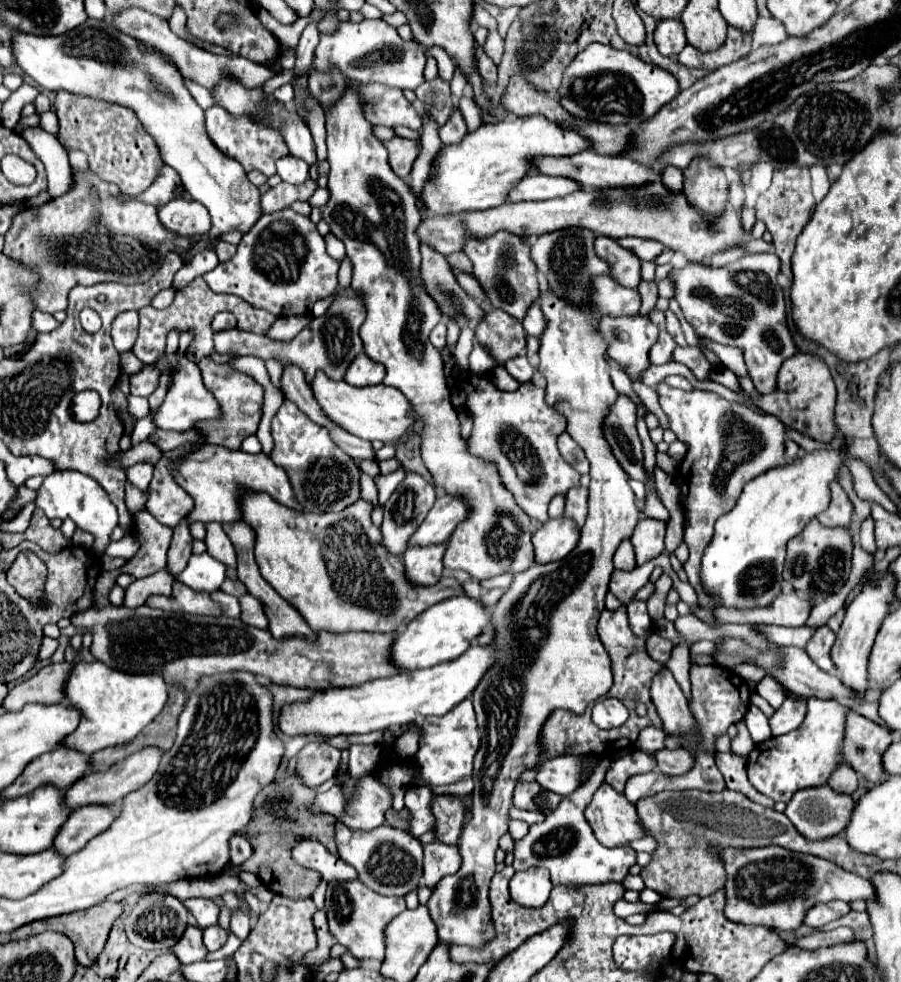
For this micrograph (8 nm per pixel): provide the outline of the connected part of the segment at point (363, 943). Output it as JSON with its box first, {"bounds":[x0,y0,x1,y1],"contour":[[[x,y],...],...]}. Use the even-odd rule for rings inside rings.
{"bounds":[325,881,405,961],"contour":[[[331,881],[327,883],[325,911],[329,921],[329,931],[355,959],[383,961],[385,959],[385,925],[391,923],[395,915],[405,911],[403,897],[385,897],[373,893],[361,881]]]}

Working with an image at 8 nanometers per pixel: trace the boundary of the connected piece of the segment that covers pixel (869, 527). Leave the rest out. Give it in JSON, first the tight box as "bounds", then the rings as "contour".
{"bounds":[859,516,877,553],"contour":[[[868,516],[860,524],[859,532],[859,544],[868,553],[871,553],[871,550],[877,550],[875,538],[874,538],[874,521],[871,516]]]}

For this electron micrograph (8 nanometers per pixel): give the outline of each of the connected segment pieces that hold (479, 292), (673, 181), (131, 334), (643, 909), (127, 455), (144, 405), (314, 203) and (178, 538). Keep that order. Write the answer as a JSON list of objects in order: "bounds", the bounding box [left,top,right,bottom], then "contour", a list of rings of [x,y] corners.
[{"bounds":[453,269,487,301],"contour":[[[453,269],[455,273],[457,273],[457,281],[459,281],[459,285],[469,293],[469,295],[473,295],[473,297],[477,297],[479,301],[485,301],[487,299],[487,295],[485,295],[485,291],[483,291],[483,287],[473,279],[473,277],[469,277],[469,275],[465,275],[465,273],[461,273],[461,271],[457,271],[457,269]]]},{"bounds":[663,165,683,191],"contour":[[[667,165],[663,169],[663,183],[667,185],[667,189],[673,189],[673,191],[681,191],[683,189],[683,175],[677,167],[673,165]]]},{"bounds":[113,311,139,353],"contour":[[[125,311],[119,313],[113,321],[113,343],[119,349],[119,353],[123,351],[131,351],[131,347],[137,341],[137,329],[139,329],[139,315],[137,311]]]},{"bounds":[613,899,655,919],"contour":[[[619,899],[619,901],[615,903],[615,907],[613,907],[613,913],[615,913],[617,917],[625,919],[627,915],[633,915],[633,913],[649,913],[649,911],[653,911],[653,909],[655,909],[653,905],[647,905],[647,903],[641,903],[641,901],[637,901],[637,903],[627,903],[627,901]]]},{"bounds":[121,441,165,469],"contour":[[[143,441],[143,443],[131,447],[129,451],[125,451],[125,453],[121,455],[121,469],[127,469],[127,467],[139,463],[139,461],[147,461],[147,463],[157,465],[163,455],[165,455],[165,453],[163,453],[153,441]]]},{"bounds":[127,395,149,419],"contour":[[[129,395],[127,399],[129,399],[129,411],[131,411],[133,417],[141,419],[141,417],[145,417],[145,415],[149,413],[149,403],[147,403],[147,399],[135,397],[135,395]]]},{"bounds":[309,187,329,207],"contour":[[[317,187],[317,191],[311,195],[309,199],[309,205],[311,207],[325,207],[329,201],[329,189],[323,189],[323,187]]]},{"bounds":[167,517,193,577],"contour":[[[185,517],[177,527],[175,527],[175,535],[169,547],[169,561],[167,561],[167,569],[173,573],[173,577],[177,577],[185,567],[187,561],[191,557],[191,547],[193,545],[193,537],[189,531],[189,519]]]}]

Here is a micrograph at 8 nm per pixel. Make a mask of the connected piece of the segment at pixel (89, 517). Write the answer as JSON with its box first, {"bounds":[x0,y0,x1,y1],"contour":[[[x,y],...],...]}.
{"bounds":[35,471,117,553],"contour":[[[61,471],[61,473],[51,473],[49,477],[45,477],[35,503],[39,509],[45,511],[49,519],[53,517],[71,519],[75,521],[77,527],[93,533],[95,535],[93,549],[97,553],[103,553],[103,549],[109,543],[111,531],[117,527],[117,507],[109,501],[109,497],[105,497],[105,491],[101,489],[101,485],[97,485],[97,481],[77,471]]]}

